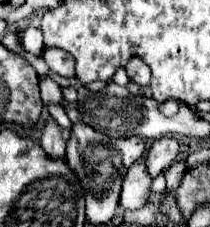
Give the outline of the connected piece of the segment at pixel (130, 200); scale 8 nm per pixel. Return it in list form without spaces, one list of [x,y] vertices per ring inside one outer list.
[[[139,158],[127,172],[123,180],[123,190],[121,190],[121,200],[119,206],[123,210],[139,210],[147,204],[151,194],[151,178],[145,170],[143,158]]]

